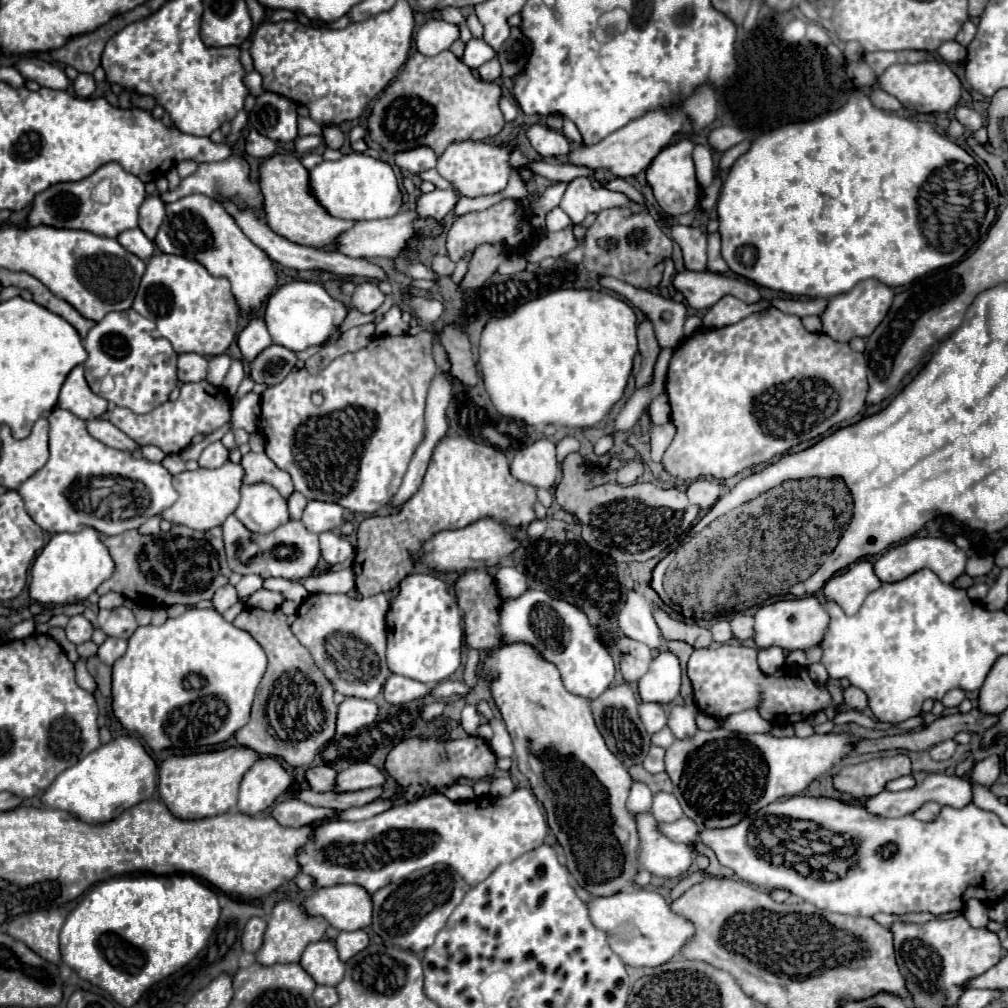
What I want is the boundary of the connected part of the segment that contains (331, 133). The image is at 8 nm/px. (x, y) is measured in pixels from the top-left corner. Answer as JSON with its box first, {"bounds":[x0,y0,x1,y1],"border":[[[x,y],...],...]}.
{"bounds":[322,124,346,148],"border":[[[328,124],[328,126],[322,126],[322,136],[324,136],[324,140],[326,140],[326,144],[330,146],[330,148],[342,148],[342,144],[344,144],[344,140],[346,140],[346,136],[344,136],[344,132],[342,132],[342,128],[338,126],[338,124]]]}

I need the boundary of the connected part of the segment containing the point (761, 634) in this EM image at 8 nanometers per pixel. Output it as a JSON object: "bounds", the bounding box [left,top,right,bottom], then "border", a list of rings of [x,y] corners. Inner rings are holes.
{"bounds":[754,596,830,652],"border":[[[806,596],[806,598],[796,598],[796,600],[778,600],[774,604],[760,606],[756,616],[756,636],[754,642],[758,648],[770,648],[778,646],[786,652],[794,650],[812,650],[822,642],[822,636],[826,634],[826,628],[830,624],[830,616],[826,608],[822,608],[822,600],[818,596]]]}

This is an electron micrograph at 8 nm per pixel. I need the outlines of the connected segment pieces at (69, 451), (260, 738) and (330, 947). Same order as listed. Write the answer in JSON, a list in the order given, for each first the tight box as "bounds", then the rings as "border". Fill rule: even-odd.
[{"bounds":[18,408,178,536],"border":[[[54,408],[48,422],[50,458],[18,488],[28,514],[44,532],[78,532],[78,528],[90,526],[104,536],[118,536],[138,528],[178,500],[172,476],[162,464],[132,458],[130,452],[94,440],[86,432],[86,422],[62,408]]]},{"bounds":[232,608,336,766],"border":[[[244,608],[236,620],[232,622],[236,628],[246,630],[266,652],[268,656],[268,668],[262,676],[262,682],[258,686],[258,692],[254,696],[250,720],[246,726],[242,726],[234,740],[240,746],[248,746],[256,750],[260,756],[272,756],[280,758],[290,766],[308,766],[314,760],[314,754],[334,736],[336,730],[336,704],[334,704],[334,688],[330,680],[324,676],[324,672],[314,664],[310,652],[296,640],[292,634],[286,616],[280,610],[258,610],[258,608]]]},{"bounds":[300,940,344,986],"border":[[[320,940],[306,946],[300,966],[314,978],[316,984],[336,986],[344,978],[344,962],[338,958],[332,940]]]}]

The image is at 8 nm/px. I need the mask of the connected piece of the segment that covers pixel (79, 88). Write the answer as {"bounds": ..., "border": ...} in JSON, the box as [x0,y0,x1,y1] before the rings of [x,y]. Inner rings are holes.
{"bounds":[74,74,96,98],"border":[[[78,74],[78,78],[74,80],[74,90],[80,98],[92,96],[92,92],[96,90],[96,82],[94,82],[92,74]]]}

